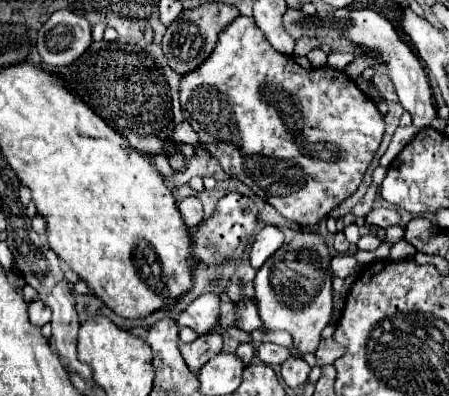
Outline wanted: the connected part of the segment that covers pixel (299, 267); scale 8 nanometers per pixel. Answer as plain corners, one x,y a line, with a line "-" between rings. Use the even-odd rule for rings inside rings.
316,231
298,233
290,243
280,247
256,273
254,289
258,313
266,329
288,331
300,351
316,351
322,329
330,323
332,303
332,269
330,249
324,237

